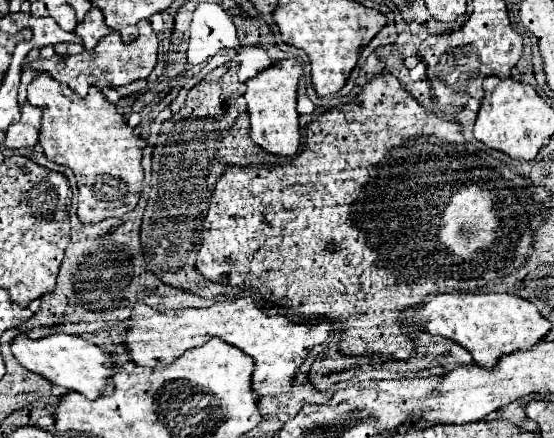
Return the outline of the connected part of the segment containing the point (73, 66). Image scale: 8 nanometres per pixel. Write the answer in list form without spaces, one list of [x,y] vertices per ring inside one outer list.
[[[142,19],[138,23],[138,39],[132,43],[122,43],[120,35],[116,31],[108,33],[106,37],[100,39],[100,43],[92,49],[92,51],[82,51],[78,55],[54,55],[52,59],[44,59],[38,57],[34,61],[30,61],[28,57],[22,63],[22,69],[32,67],[34,71],[46,71],[50,73],[56,81],[66,83],[68,87],[72,87],[78,95],[86,95],[90,85],[96,87],[120,87],[120,85],[128,85],[136,79],[144,79],[150,75],[150,71],[156,65],[156,51],[158,51],[158,39],[156,33],[150,25],[150,21]]]

